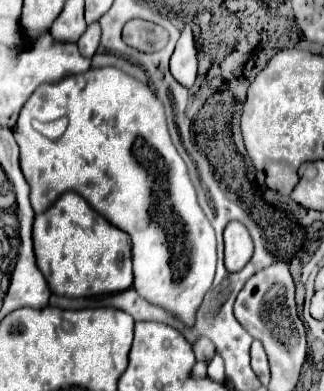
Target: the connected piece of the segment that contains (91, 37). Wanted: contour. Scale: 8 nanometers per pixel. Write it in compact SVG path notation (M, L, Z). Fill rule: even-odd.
M99 22L89 24L89 26L87 26L87 30L85 30L85 34L77 40L77 46L79 46L81 54L83 54L83 56L87 56L87 58L91 58L91 56L97 52L97 48L99 48L99 38L101 38Z

